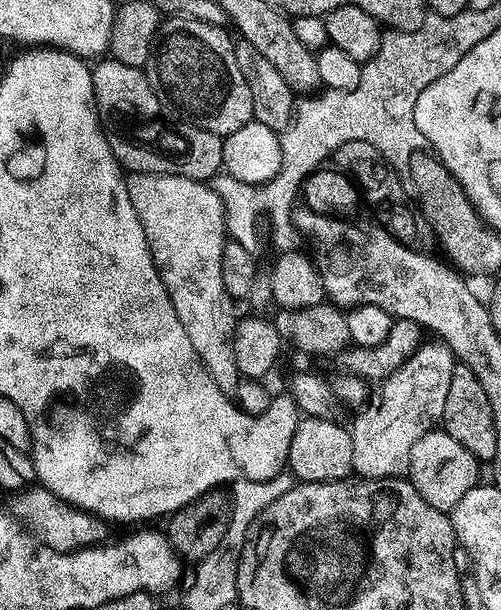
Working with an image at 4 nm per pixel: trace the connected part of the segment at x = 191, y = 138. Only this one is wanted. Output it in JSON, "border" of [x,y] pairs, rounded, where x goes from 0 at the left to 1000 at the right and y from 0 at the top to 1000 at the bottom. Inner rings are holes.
{"border":[[[204,93],[186,105],[180,125],[186,170],[204,202],[204,216],[212,220],[224,251],[253,282],[357,287],[419,297],[433,280],[445,279],[445,223],[415,218],[377,198],[337,202],[323,195],[325,164],[285,111],[248,107],[226,93]]]}

